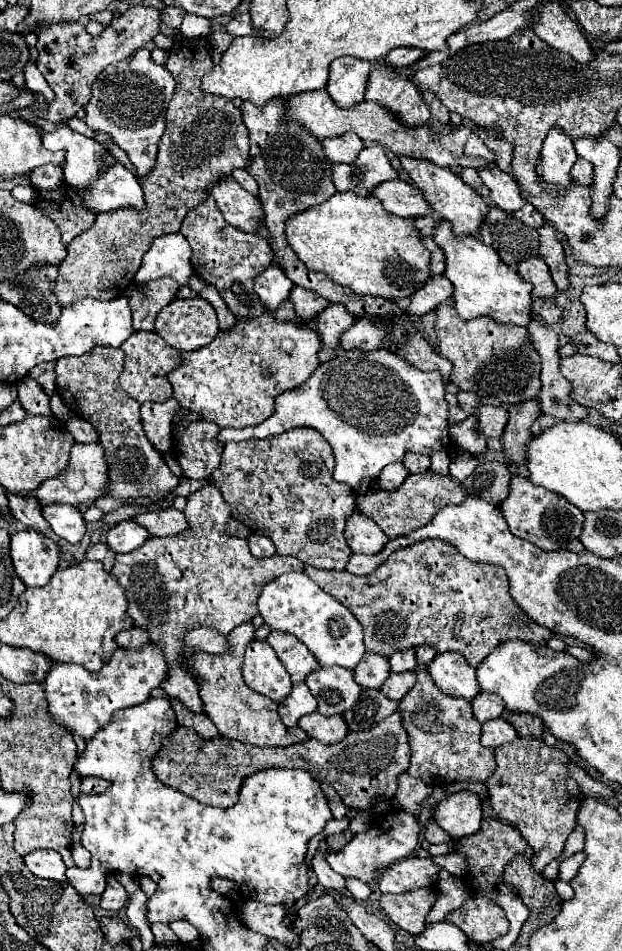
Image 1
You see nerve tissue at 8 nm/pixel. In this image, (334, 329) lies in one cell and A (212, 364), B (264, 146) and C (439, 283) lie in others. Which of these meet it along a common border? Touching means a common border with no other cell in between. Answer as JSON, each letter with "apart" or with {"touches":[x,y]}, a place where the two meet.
{"A":{"touches":[318,337]},"B":{"touches":[345,307]},"C":"apart"}

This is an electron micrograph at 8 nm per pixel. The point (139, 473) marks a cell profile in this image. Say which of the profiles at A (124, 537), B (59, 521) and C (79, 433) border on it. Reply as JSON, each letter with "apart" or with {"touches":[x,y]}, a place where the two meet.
{"A":"apart","B":"apart","C":{"touches":[90,423]}}

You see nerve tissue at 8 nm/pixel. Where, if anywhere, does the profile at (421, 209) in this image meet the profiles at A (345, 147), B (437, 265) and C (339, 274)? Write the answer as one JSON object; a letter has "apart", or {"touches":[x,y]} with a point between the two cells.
{"A":"apart","B":"apart","C":{"touches":[388,210]}}

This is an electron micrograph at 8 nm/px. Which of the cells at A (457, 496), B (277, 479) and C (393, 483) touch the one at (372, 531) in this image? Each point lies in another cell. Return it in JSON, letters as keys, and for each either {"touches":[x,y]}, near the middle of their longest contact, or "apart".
{"A":{"touches":[375,522]},"B":{"touches":[343,532]},"C":"apart"}

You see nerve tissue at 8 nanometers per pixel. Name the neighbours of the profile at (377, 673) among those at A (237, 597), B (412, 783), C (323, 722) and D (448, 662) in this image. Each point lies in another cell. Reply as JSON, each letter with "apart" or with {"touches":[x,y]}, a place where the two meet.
{"A":"apart","B":"apart","C":"apart","D":"apart"}

